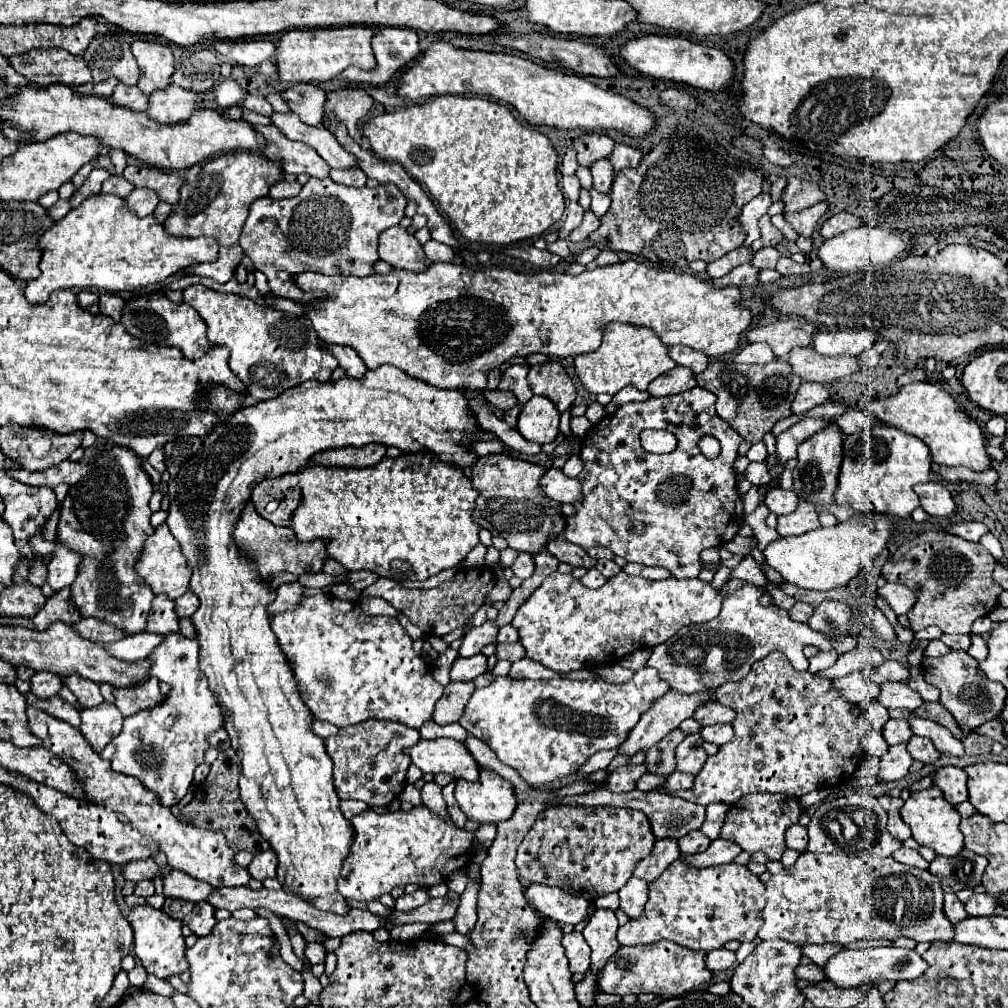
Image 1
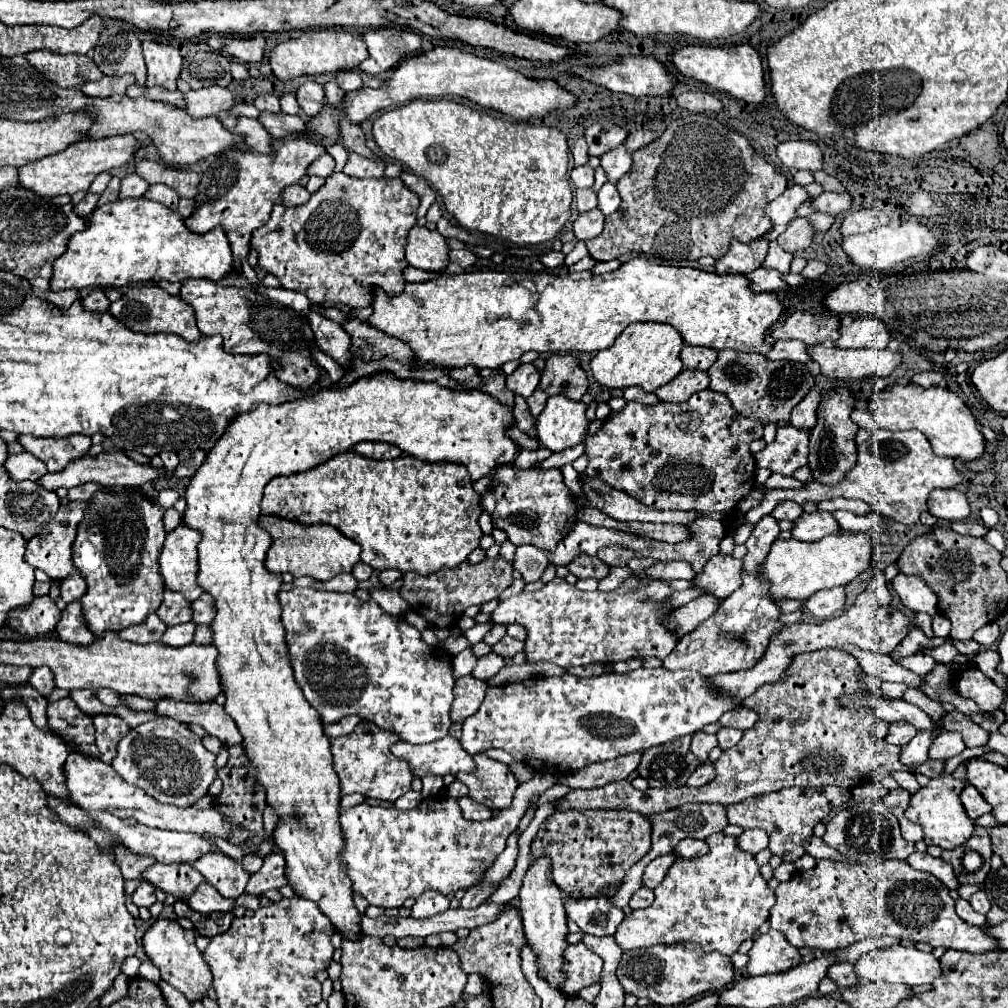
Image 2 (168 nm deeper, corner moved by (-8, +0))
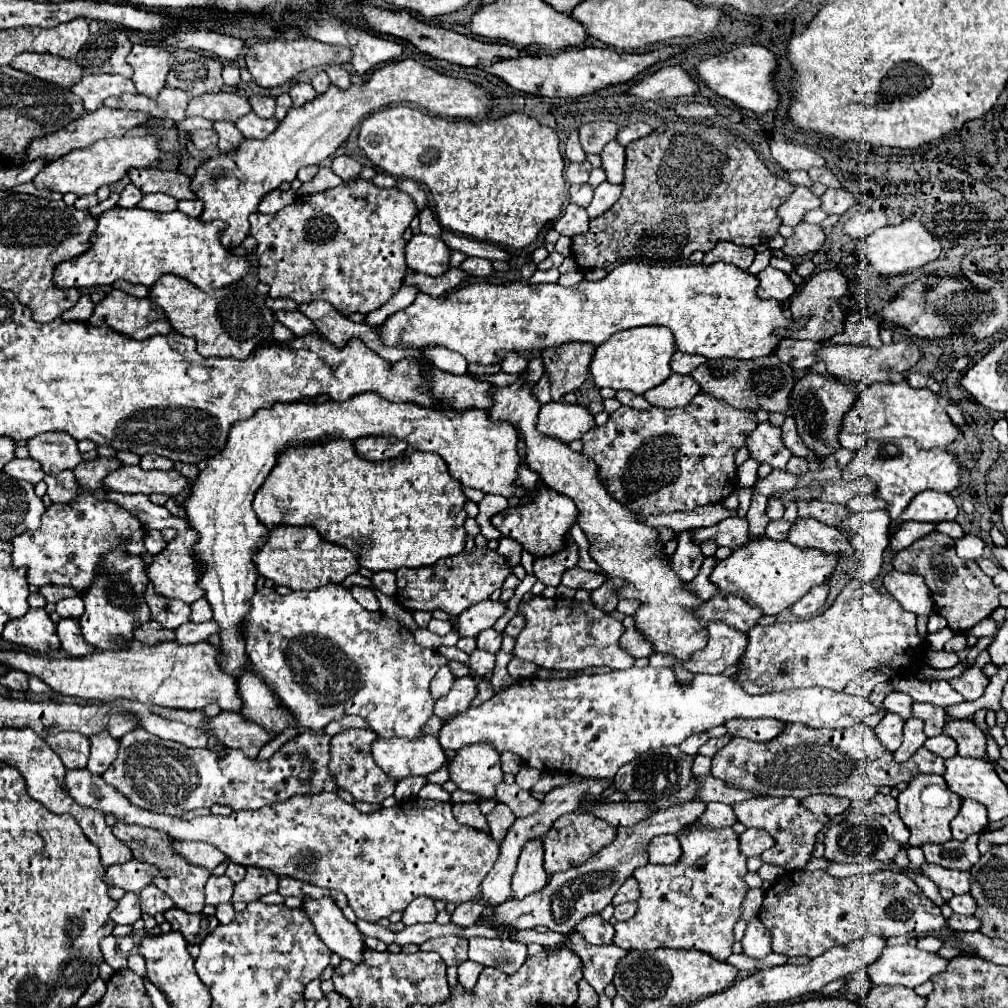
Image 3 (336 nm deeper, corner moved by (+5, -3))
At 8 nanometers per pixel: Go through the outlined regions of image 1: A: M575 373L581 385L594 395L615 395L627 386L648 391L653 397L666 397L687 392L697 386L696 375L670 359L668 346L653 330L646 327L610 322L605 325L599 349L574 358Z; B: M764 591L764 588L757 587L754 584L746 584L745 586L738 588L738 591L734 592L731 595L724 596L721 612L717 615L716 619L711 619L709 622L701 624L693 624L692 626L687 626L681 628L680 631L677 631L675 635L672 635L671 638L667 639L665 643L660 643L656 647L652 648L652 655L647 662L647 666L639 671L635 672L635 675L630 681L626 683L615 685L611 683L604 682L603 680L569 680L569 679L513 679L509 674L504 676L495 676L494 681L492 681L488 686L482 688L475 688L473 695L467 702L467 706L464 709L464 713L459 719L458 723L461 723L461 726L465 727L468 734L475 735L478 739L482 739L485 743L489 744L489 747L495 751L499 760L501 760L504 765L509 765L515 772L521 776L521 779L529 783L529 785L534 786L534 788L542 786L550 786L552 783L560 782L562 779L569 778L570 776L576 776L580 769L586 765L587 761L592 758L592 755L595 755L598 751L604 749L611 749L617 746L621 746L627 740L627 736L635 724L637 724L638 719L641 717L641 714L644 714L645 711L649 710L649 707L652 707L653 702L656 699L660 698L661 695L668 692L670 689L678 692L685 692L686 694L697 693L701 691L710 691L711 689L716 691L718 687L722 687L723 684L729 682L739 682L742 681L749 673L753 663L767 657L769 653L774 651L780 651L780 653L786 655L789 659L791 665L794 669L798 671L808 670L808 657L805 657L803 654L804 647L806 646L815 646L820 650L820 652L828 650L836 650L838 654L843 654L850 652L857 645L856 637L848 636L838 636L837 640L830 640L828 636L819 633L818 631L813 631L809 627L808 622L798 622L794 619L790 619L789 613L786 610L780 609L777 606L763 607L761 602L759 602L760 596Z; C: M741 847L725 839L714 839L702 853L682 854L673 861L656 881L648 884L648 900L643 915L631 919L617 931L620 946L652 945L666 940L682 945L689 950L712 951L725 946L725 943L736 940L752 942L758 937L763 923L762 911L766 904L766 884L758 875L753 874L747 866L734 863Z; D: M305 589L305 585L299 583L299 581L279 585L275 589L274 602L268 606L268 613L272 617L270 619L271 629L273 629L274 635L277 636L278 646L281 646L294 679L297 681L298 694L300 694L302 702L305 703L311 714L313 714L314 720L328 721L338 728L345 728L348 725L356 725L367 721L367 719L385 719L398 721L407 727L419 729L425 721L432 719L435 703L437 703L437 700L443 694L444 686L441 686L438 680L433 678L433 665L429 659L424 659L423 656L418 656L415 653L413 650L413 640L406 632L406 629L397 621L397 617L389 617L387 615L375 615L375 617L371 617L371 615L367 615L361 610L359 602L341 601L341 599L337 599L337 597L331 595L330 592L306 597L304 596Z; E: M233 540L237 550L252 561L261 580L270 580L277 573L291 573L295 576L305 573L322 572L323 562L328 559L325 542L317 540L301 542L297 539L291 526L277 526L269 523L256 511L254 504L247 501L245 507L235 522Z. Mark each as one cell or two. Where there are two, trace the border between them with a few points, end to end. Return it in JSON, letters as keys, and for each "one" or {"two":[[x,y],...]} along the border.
{"A":{"two":[[677,365],[667,372],[660,374],[646,390]]},"B":{"two":[[647,666],[651,666],[670,688]]},"C":{"two":[[679,859],[695,867],[733,862]]},"D":{"two":[[304,596],[292,609],[278,612],[272,617]]},"E":"one"}

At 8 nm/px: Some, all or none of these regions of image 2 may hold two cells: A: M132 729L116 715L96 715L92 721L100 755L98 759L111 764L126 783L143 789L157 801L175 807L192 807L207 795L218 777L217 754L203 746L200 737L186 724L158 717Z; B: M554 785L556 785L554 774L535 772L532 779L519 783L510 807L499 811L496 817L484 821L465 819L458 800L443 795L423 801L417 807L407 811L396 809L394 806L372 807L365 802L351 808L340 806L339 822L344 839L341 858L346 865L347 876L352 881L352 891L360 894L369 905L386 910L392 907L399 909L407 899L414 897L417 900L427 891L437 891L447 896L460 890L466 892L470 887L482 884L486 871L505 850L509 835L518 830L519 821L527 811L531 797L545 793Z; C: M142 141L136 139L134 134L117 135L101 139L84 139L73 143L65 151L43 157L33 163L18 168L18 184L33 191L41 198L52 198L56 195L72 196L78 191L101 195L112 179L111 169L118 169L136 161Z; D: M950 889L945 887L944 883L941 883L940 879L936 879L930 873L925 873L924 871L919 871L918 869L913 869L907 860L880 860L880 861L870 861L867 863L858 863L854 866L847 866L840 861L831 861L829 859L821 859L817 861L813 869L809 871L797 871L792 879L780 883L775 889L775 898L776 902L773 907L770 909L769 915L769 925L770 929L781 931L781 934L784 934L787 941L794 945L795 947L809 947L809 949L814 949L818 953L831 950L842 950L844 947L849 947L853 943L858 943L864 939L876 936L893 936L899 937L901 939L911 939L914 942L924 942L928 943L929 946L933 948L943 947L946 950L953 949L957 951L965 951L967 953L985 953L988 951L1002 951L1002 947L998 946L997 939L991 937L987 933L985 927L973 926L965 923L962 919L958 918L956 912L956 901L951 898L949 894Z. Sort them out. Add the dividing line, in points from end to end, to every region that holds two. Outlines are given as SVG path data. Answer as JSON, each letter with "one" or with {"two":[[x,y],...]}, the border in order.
{"A":{"two":[[130,729],[117,743],[116,754],[111,759],[111,763]]},"B":"one","C":{"two":[[109,172],[103,170],[92,181],[88,191]]},"D":"one"}

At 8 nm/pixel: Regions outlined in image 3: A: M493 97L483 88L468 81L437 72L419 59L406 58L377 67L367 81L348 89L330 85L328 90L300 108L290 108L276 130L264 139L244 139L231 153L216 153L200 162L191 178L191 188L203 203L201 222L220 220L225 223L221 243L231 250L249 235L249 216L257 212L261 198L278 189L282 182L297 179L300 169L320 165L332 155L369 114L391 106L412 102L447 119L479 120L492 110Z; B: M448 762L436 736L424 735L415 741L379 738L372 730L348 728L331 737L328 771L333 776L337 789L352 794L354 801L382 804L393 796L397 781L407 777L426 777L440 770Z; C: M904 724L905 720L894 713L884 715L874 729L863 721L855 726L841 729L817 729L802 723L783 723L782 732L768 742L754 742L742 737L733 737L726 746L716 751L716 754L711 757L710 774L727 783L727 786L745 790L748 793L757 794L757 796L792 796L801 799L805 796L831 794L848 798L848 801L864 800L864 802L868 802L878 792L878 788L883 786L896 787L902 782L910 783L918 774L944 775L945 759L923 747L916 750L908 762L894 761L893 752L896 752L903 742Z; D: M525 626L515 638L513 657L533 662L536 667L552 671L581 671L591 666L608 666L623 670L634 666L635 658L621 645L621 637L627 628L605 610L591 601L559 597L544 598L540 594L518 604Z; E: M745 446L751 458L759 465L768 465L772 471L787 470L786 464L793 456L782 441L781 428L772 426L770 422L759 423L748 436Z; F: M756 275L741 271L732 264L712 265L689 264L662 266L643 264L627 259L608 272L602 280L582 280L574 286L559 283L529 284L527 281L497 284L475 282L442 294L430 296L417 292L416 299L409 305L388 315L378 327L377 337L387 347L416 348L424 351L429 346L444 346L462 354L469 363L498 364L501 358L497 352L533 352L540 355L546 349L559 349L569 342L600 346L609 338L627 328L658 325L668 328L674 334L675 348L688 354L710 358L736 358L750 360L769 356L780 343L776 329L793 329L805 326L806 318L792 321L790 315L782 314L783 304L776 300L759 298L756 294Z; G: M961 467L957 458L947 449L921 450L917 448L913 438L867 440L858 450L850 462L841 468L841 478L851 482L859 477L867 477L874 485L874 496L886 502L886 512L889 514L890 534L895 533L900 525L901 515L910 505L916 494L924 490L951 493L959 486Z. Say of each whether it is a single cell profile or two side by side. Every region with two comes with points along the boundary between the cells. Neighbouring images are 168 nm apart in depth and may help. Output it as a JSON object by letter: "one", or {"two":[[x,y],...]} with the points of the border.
{"A":"one","B":{"two":[[378,737],[371,744],[370,748],[373,761],[396,781]]},"C":{"two":[[874,729],[873,732],[879,743],[892,753]]},"D":"one","E":"one","F":"one","G":"one"}

